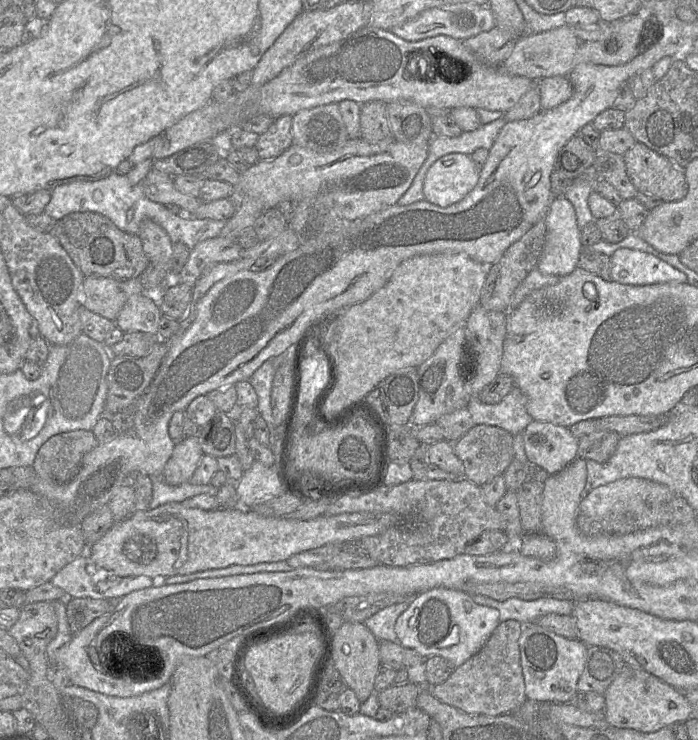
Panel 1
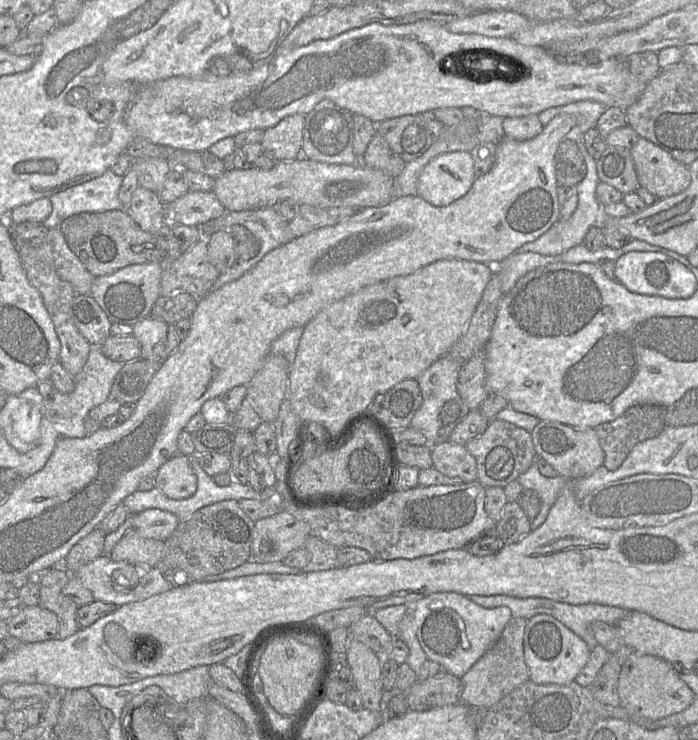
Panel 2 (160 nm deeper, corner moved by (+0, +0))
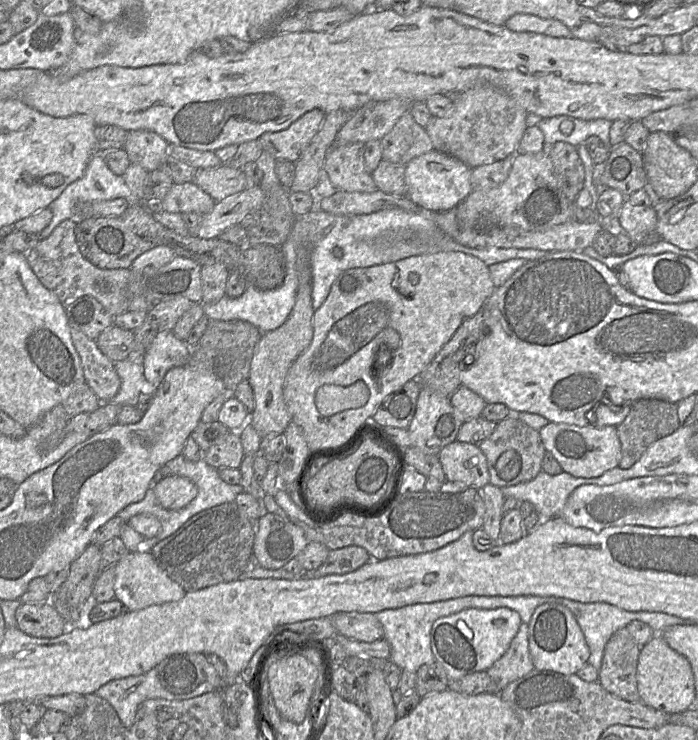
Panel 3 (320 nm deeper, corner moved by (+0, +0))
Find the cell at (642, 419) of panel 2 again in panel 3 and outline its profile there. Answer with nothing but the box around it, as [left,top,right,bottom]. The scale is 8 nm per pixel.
[617,399,680,468]

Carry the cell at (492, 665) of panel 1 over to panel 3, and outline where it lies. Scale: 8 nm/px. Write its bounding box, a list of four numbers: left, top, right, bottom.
[487,622,533,691]

